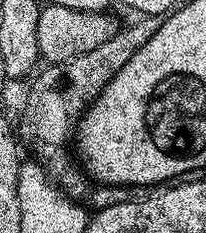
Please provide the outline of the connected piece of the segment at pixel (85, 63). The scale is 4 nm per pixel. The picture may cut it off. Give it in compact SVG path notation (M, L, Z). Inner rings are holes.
M142 16L137 20L139 22L135 26L119 29L112 40L104 40L100 48L92 48L84 52L84 56L76 56L72 60L47 65L46 71L33 79L34 87L26 98L22 119L16 122L17 137L25 149L27 146L34 153L31 154L33 161L44 167L59 190L90 212L112 208L112 204L136 204L139 200L139 195L127 187L92 184L85 169L76 162L70 162L72 135L78 119L98 99L99 92L116 76L116 72L120 72L120 68L124 68L124 64L128 64L128 60L132 60L132 56L136 56L136 52L140 52L140 48L144 48L144 44L148 44L162 26L162 18L158 16Z

